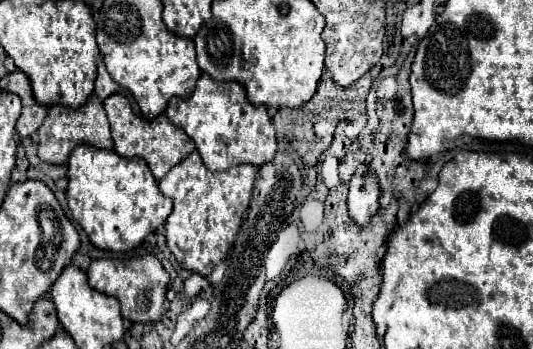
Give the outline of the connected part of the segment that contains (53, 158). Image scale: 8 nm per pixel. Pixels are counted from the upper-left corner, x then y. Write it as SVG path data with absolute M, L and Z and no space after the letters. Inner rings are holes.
M93 94L83 106L79 108L67 108L61 104L55 104L49 108L49 114L41 126L39 134L39 158L47 164L65 164L71 156L71 152L81 146L95 146L103 150L113 150L113 140L109 132L109 122L103 110L103 102Z

